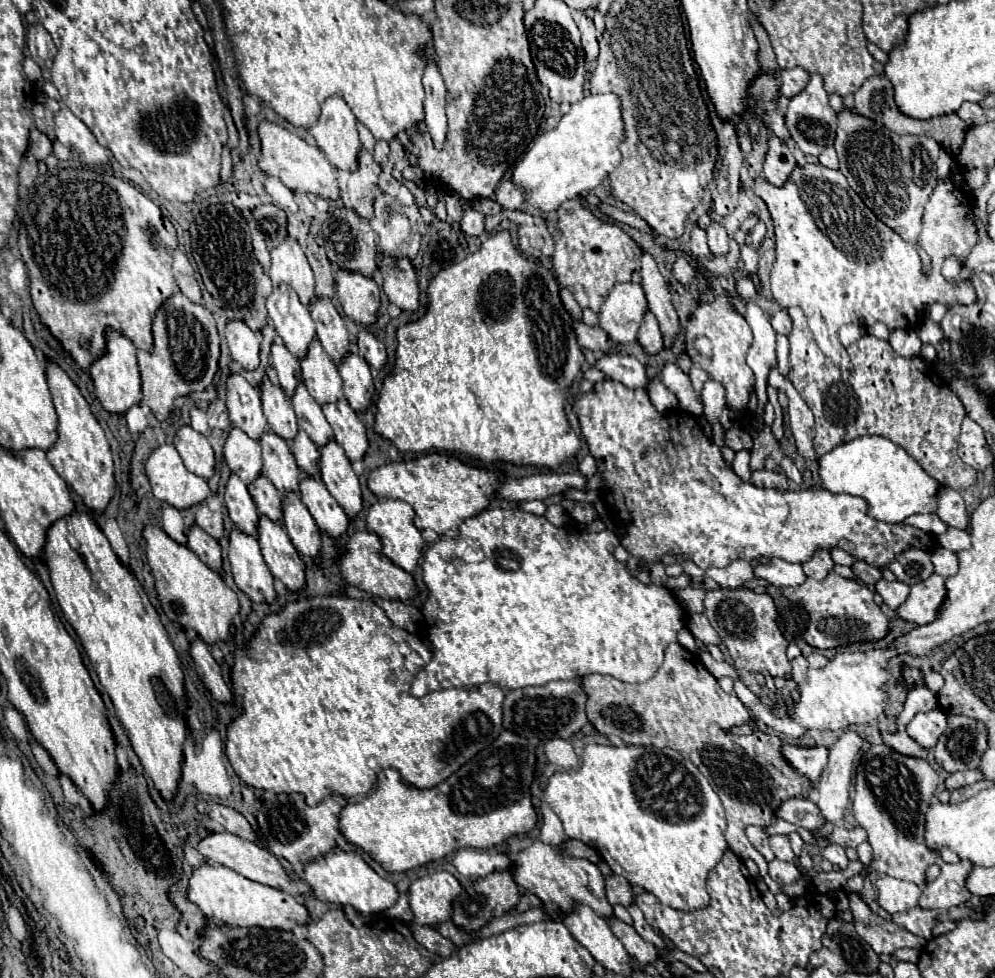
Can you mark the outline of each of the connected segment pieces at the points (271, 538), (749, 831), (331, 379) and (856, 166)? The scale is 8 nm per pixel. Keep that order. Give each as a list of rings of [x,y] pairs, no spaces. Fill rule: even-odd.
[[[260,514],[258,542],[272,576],[280,578],[290,590],[304,588],[304,562],[284,526]]]
[[[748,826],[746,828],[746,836],[748,836],[748,840],[752,842],[752,846],[768,860],[768,862],[772,862],[776,856],[774,856],[774,852],[770,850],[770,846],[768,846],[768,834],[766,834],[766,830],[764,828],[758,828],[758,826]]]
[[[314,338],[306,356],[300,360],[302,378],[308,392],[314,396],[318,404],[328,404],[340,400],[342,394],[342,378],[338,374],[336,364],[328,358],[320,340]]]
[[[844,110],[838,114],[834,148],[840,158],[840,172],[878,220],[898,232],[904,240],[918,240],[922,210],[936,186],[940,144],[928,136],[898,136],[874,120]]]

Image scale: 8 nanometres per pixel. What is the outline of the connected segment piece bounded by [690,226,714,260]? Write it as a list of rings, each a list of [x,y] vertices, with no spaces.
[[[698,226],[692,230],[690,250],[692,250],[692,254],[698,256],[698,258],[710,258],[710,260],[714,258],[714,254],[710,252],[710,248],[708,248],[708,244],[706,244],[706,232],[700,230]]]

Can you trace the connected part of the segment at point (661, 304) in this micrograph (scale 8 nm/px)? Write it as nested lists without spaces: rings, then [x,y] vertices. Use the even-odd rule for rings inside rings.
[[[644,250],[640,254],[640,276],[642,276],[642,288],[648,298],[648,308],[656,314],[656,318],[660,322],[664,346],[670,348],[674,342],[674,336],[678,332],[678,316],[670,302],[670,292],[666,286],[666,280],[662,278],[662,274],[658,270],[656,260]]]

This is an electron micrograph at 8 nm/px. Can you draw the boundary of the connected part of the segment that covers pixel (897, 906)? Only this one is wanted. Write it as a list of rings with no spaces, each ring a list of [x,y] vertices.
[[[892,876],[878,878],[876,888],[878,888],[878,904],[888,914],[896,914],[896,912],[904,912],[904,910],[914,908],[918,904],[918,898],[922,892],[916,884],[906,882],[906,880],[898,880]]]

